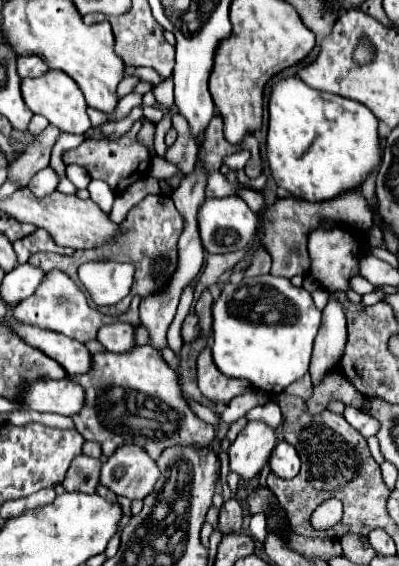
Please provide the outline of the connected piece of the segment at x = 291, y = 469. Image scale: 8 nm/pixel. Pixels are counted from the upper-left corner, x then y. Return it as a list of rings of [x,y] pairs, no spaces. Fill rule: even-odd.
[[[278,442],[268,464],[274,474],[278,474],[282,478],[294,478],[300,468],[300,458],[294,452],[294,446],[290,446],[286,442]]]

